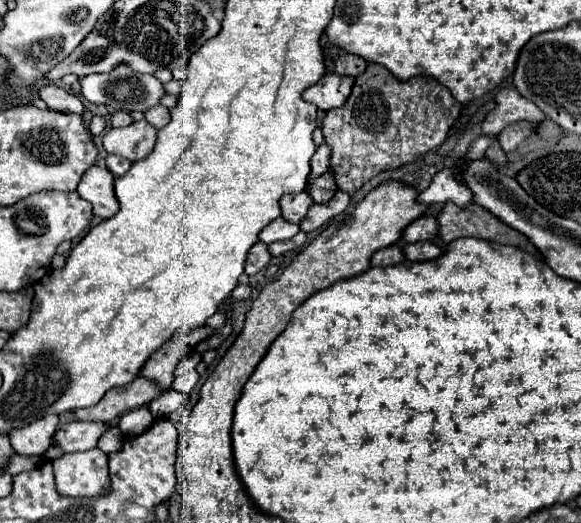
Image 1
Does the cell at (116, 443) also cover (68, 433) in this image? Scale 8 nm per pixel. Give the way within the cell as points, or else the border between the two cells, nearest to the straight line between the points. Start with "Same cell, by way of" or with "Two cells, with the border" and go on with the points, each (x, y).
Two cells, with the border (97, 446), (100, 437), (106, 432), (106, 429), (108, 429), (109, 424)

